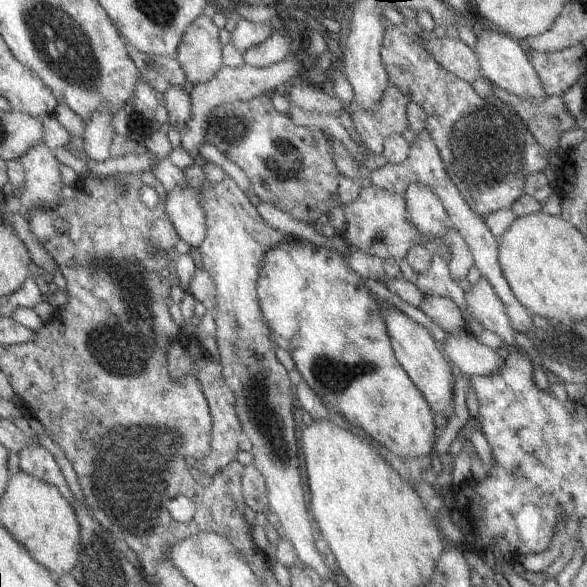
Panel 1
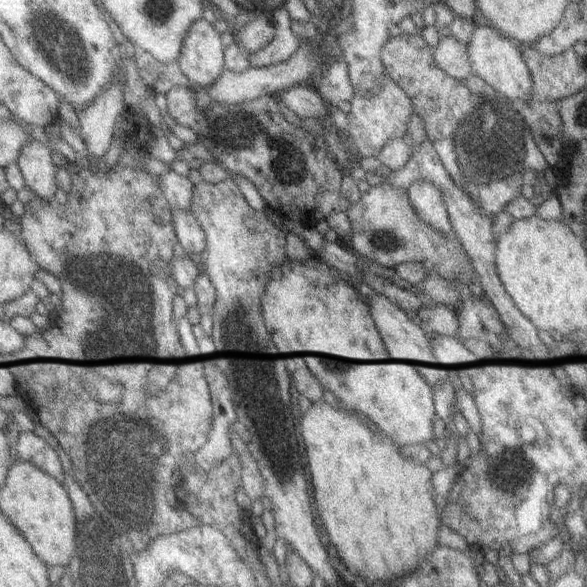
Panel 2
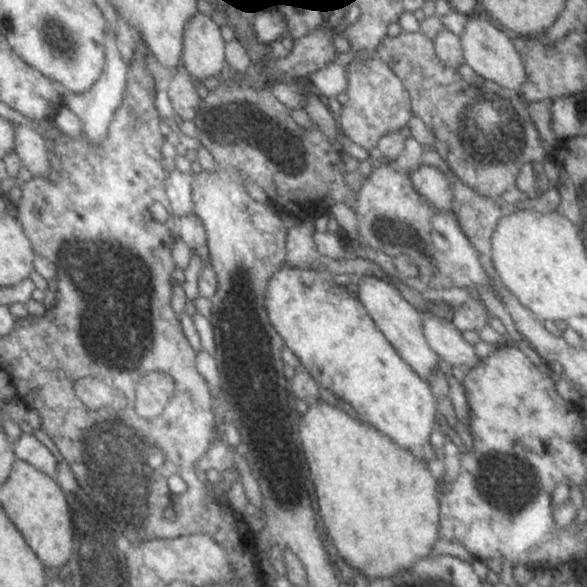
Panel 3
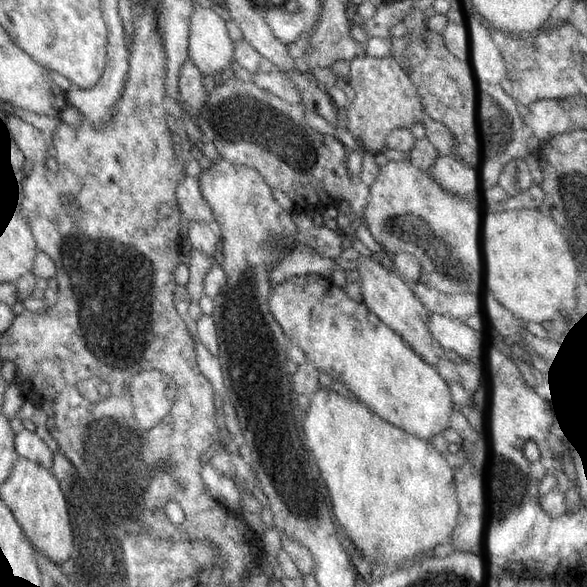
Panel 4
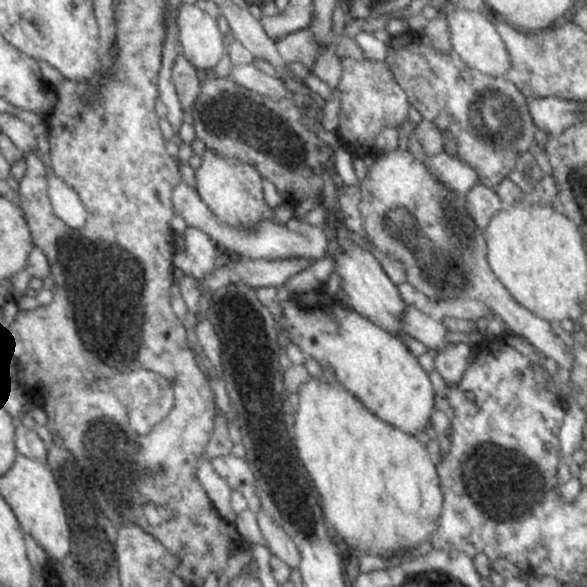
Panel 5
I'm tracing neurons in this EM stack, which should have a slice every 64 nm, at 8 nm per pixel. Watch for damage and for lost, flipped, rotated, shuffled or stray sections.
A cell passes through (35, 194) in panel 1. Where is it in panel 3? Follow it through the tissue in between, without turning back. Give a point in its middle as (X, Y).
(29, 146)

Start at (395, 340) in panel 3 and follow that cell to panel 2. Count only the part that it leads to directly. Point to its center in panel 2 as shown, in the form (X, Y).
(406, 343)

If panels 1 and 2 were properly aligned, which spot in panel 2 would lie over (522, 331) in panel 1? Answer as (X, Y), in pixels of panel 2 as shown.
(522, 343)

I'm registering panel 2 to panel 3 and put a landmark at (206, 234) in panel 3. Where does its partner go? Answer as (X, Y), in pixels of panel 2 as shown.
(206, 241)

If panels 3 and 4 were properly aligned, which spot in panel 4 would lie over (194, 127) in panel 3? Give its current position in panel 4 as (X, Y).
(202, 126)

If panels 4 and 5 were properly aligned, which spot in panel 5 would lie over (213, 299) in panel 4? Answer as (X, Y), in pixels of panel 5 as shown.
(209, 299)

